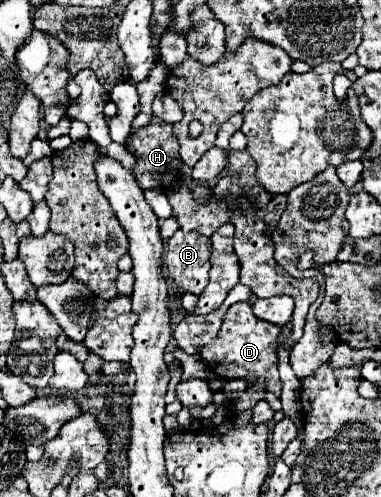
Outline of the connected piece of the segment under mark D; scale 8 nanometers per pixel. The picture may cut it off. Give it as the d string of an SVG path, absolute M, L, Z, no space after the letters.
M235 303L227 309L217 337L201 349L201 357L205 359L209 369L213 369L213 373L223 379L247 379L249 373L255 373L257 377L255 383L265 383L267 391L279 397L281 395L281 381L277 377L277 337L279 335L281 335L281 327L257 319L251 313L249 303Z

